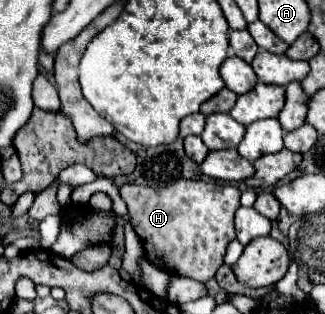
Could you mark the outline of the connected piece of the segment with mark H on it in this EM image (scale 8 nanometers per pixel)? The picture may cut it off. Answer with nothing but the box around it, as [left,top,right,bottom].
[121,180,241,282]

